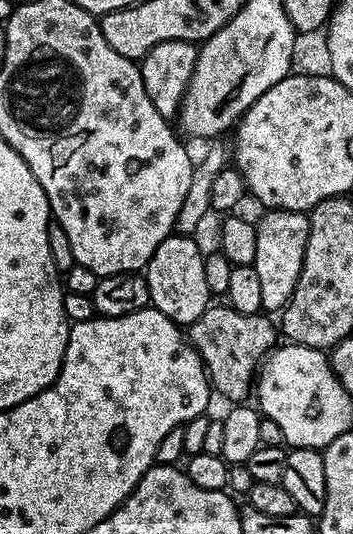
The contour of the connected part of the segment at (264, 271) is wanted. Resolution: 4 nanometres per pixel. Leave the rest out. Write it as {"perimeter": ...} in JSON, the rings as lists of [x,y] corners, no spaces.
{"perimeter":[[[270,210],[262,217],[261,223],[256,224],[256,228],[255,261],[251,266],[255,273],[259,273],[264,310],[277,313],[289,304],[291,293],[295,293],[295,285],[303,269],[303,253],[307,249],[309,217],[299,211]]]}

